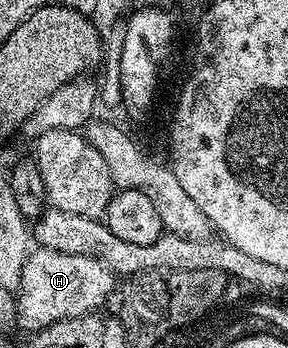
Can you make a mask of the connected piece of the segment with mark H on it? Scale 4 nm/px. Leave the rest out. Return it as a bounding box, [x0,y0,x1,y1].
[16,249,115,332]

